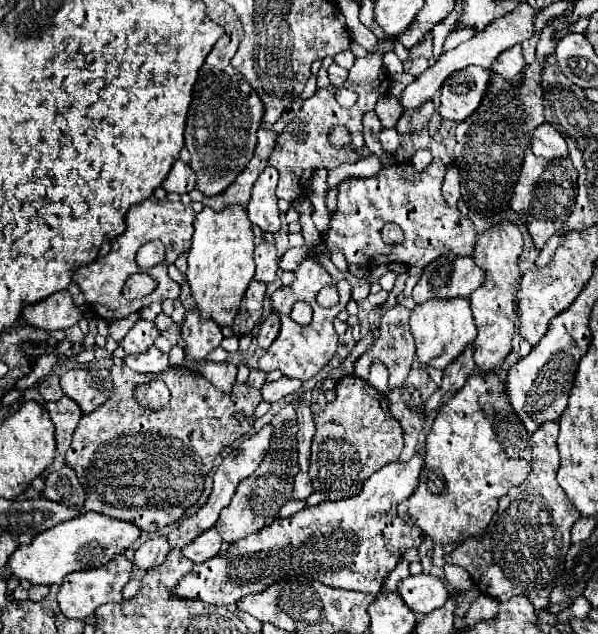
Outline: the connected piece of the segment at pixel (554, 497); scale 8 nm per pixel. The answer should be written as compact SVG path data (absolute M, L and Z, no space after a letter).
M544 422L530 436L532 472L528 478L502 496L498 510L486 528L488 534L484 534L480 540L468 538L446 556L448 564L468 570L474 588L484 594L488 590L488 596L500 602L524 594L532 600L536 610L542 610L548 604L548 596L558 580L558 574L564 568L564 556L570 548L570 528L580 514L556 482L556 472L560 466L556 438L556 422Z

